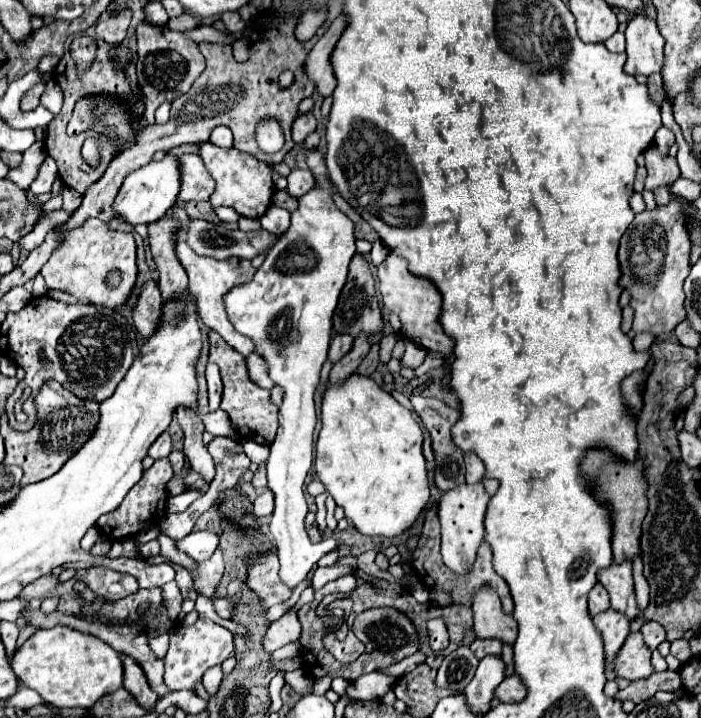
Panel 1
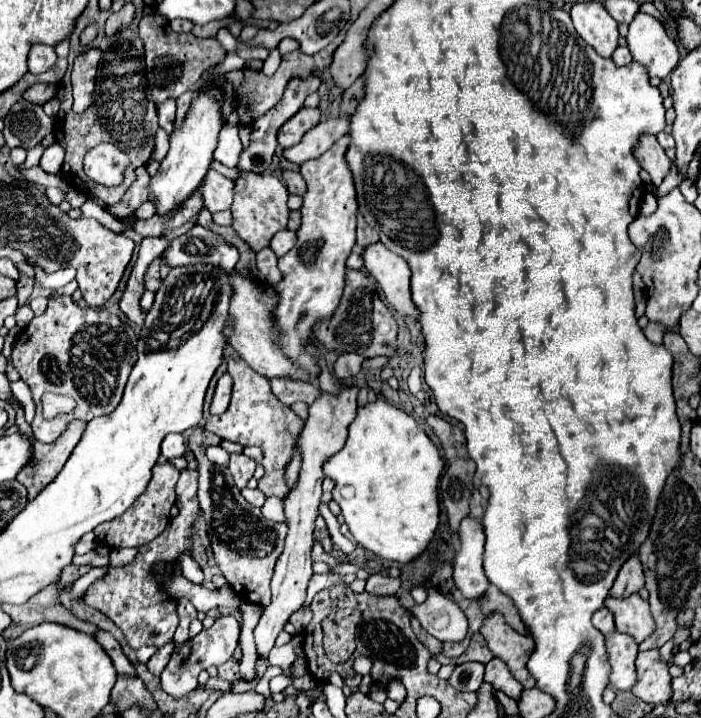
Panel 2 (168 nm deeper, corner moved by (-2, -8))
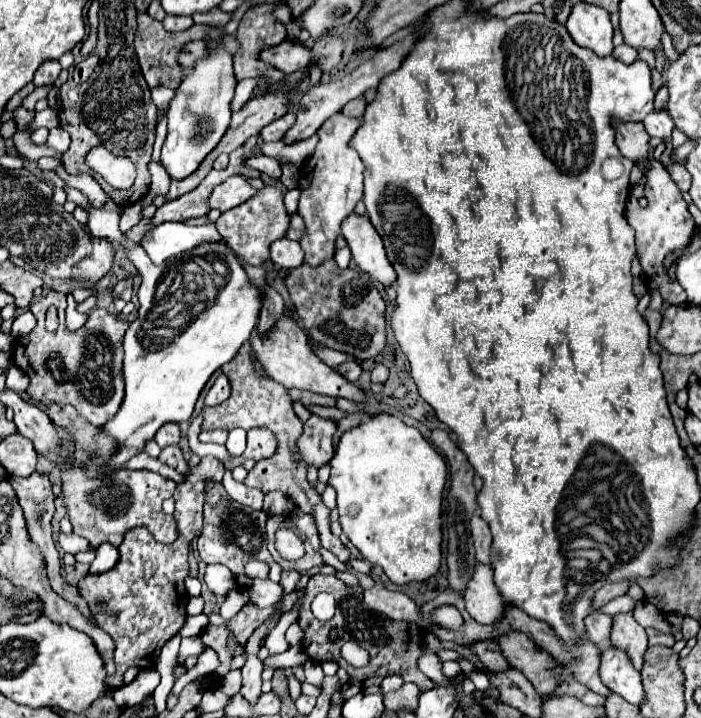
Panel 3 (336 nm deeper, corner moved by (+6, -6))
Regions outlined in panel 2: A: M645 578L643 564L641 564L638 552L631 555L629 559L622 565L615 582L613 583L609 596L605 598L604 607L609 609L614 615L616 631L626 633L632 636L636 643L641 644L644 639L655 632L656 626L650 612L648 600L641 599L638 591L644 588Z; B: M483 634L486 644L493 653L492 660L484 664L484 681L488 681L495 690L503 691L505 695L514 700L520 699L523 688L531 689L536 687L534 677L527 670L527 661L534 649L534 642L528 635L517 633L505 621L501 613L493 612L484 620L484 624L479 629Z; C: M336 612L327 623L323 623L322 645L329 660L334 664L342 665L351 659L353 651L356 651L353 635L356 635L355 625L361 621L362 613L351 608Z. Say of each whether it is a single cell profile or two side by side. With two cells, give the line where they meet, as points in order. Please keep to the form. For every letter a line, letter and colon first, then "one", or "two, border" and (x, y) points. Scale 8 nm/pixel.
A: two, border (637, 593), (633, 592), (621, 597), (609, 596)
B: two, border (494, 656), (504, 662), (512, 676), (523, 687)
C: one

